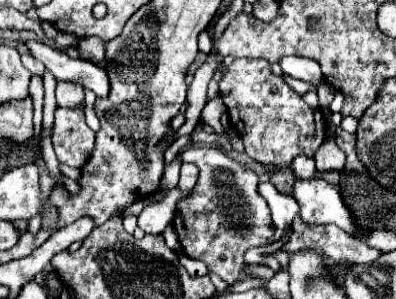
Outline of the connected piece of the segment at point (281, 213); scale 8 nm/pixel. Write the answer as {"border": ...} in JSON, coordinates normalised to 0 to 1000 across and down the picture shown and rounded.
{"border":[[[679,605],[674,612],[654,612],[654,652],[664,652],[664,666],[679,679],[684,699],[684,726],[694,746],[694,779],[682,799],[682,809],[697,809],[710,799],[720,753],[735,753],[745,719],[755,719],[755,686],[745,666],[710,652]]]}

